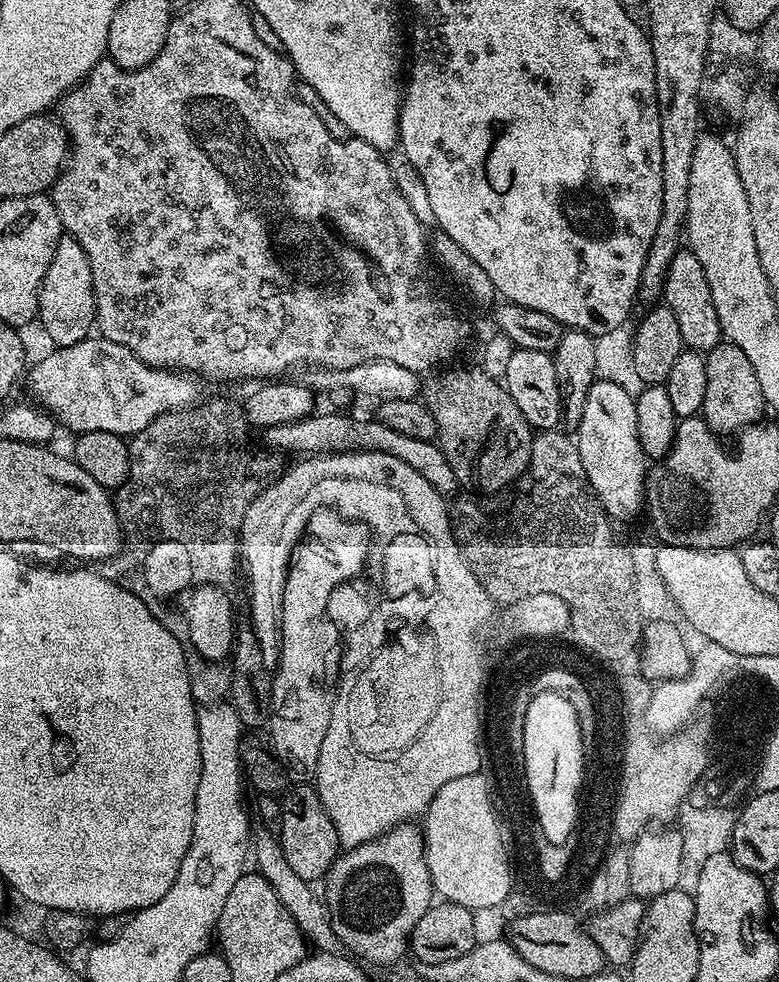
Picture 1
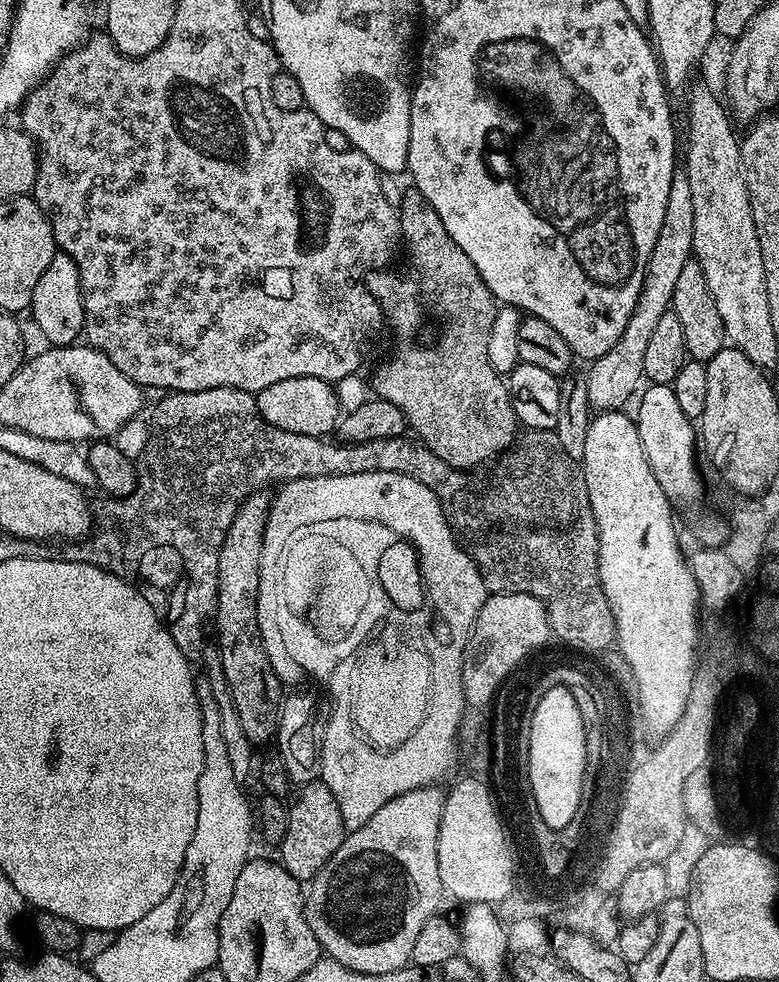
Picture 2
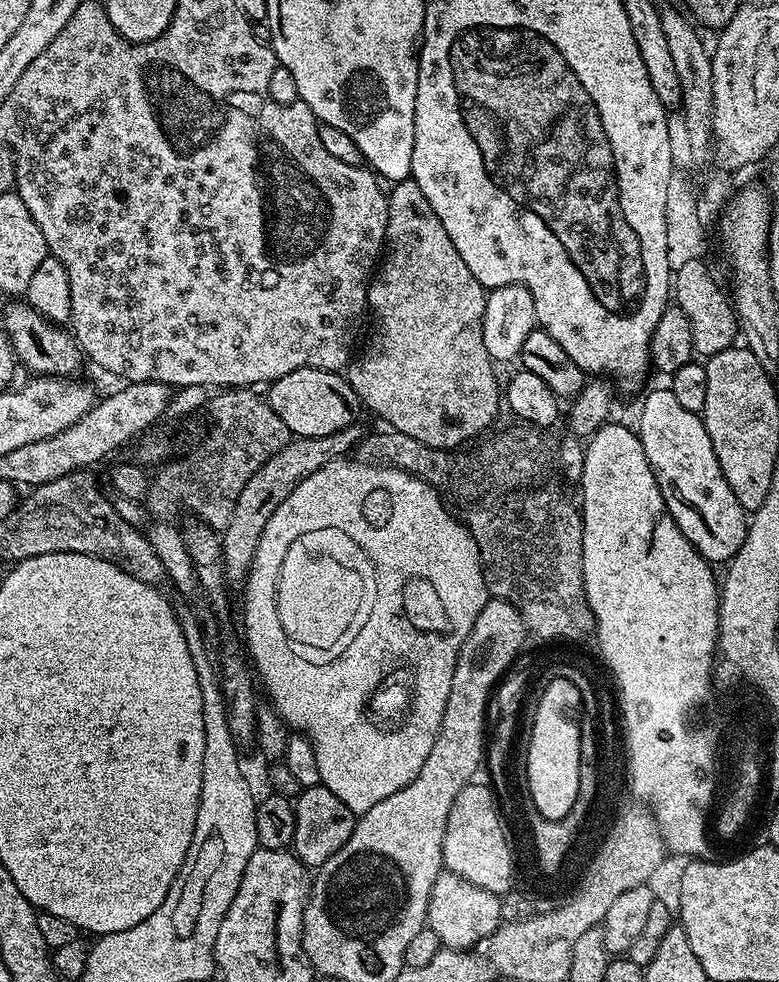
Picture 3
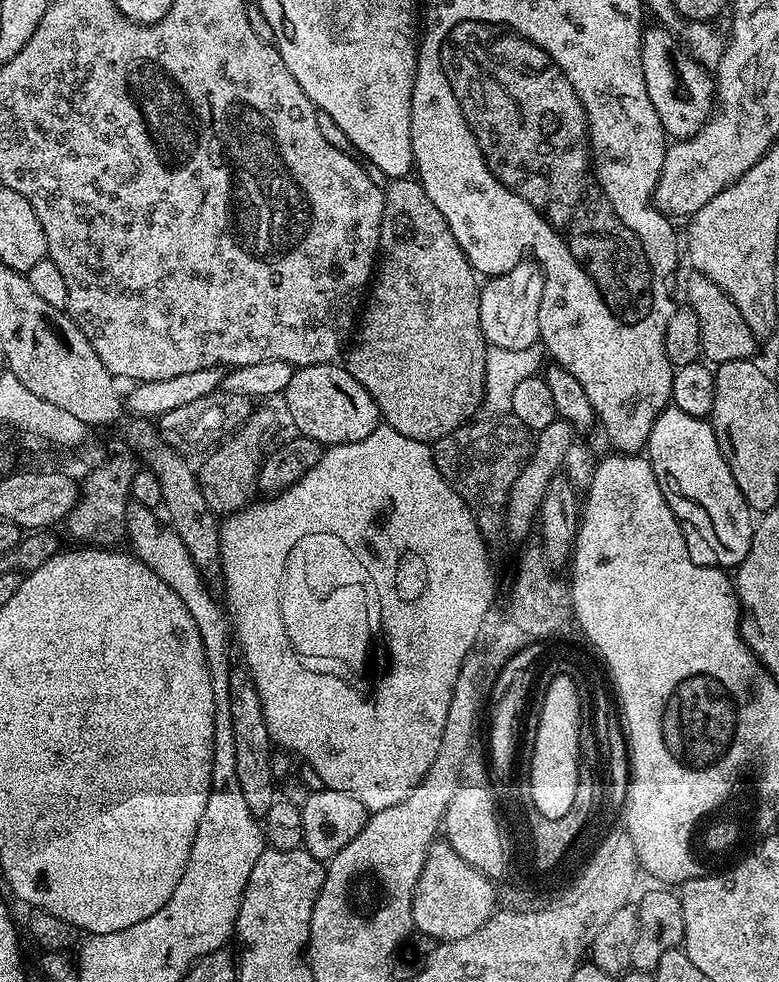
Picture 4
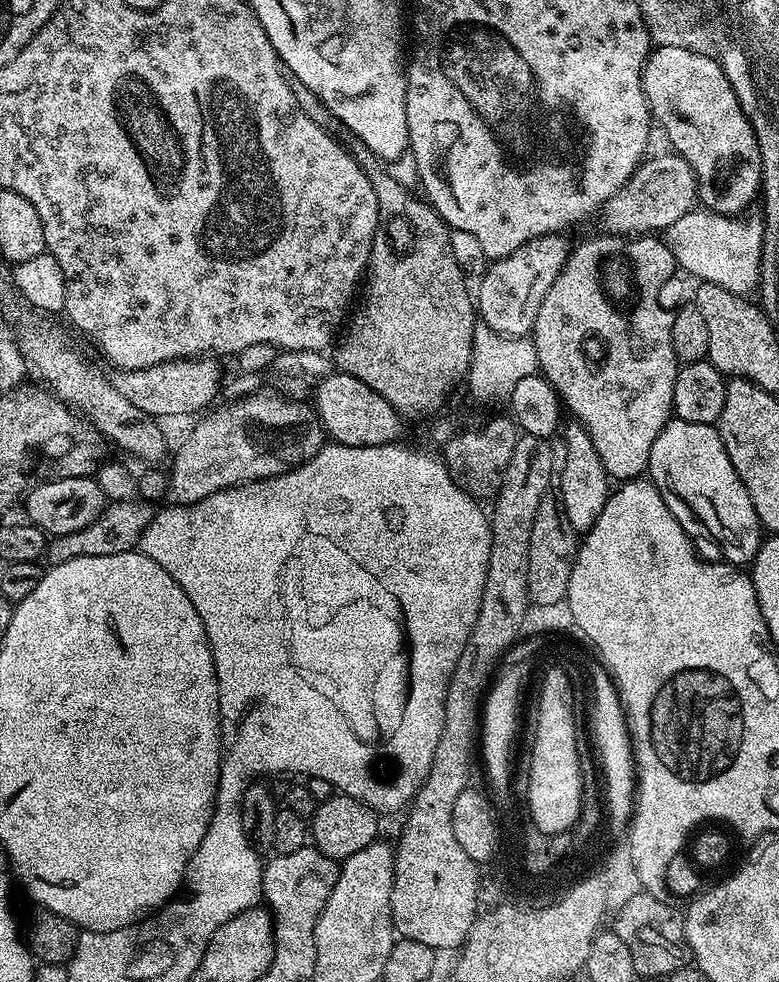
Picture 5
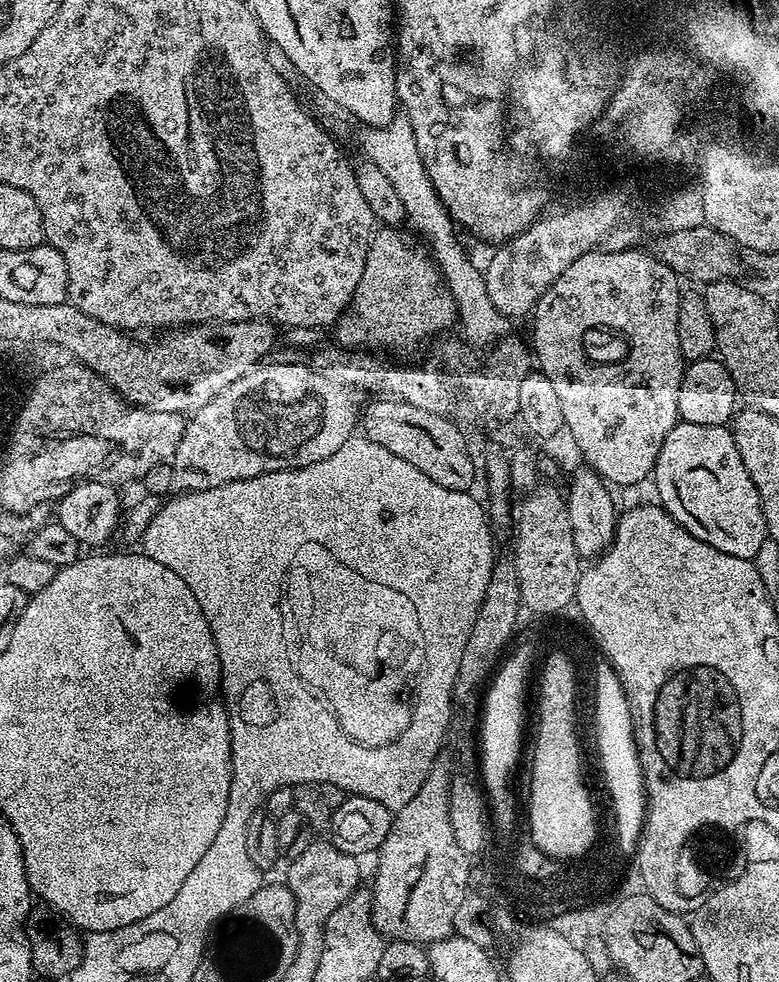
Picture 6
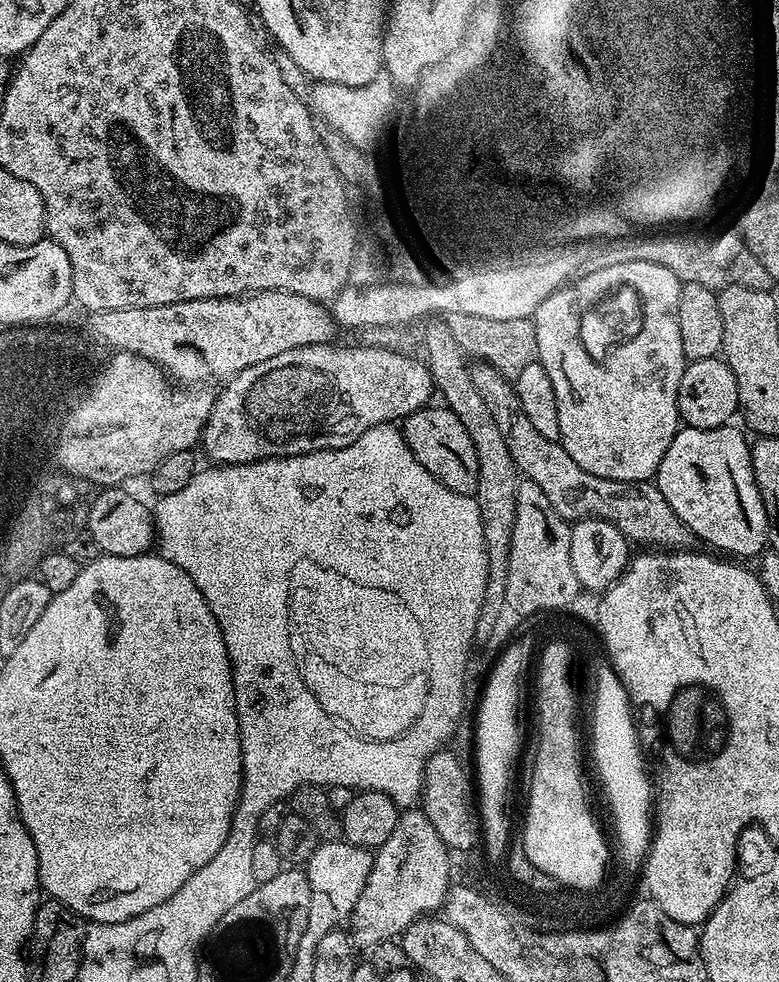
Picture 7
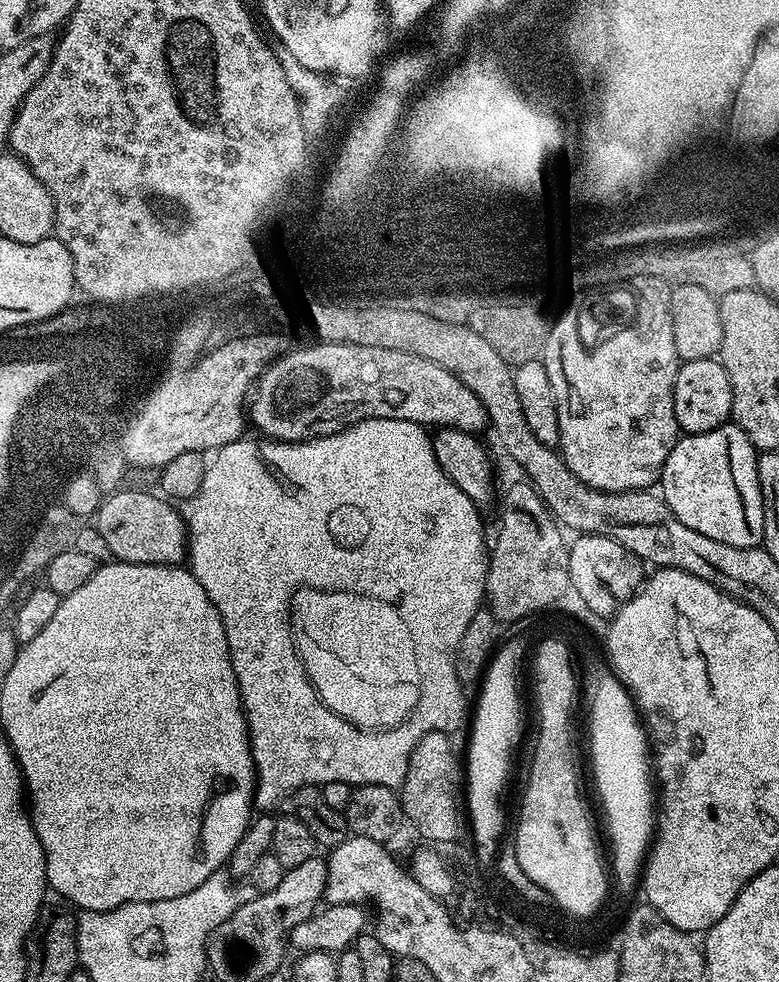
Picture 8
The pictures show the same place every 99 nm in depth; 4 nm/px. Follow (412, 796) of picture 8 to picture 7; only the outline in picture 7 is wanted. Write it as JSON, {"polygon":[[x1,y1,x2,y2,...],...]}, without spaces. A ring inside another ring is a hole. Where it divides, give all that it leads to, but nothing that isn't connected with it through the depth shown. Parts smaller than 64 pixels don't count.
{"polygon":[[449,750,436,752,424,767,424,790,422,808,428,813,430,826,438,830,438,838,449,850,464,854,472,844,481,843,481,824,474,815,474,796,468,793,468,776,460,765,460,760]]}

